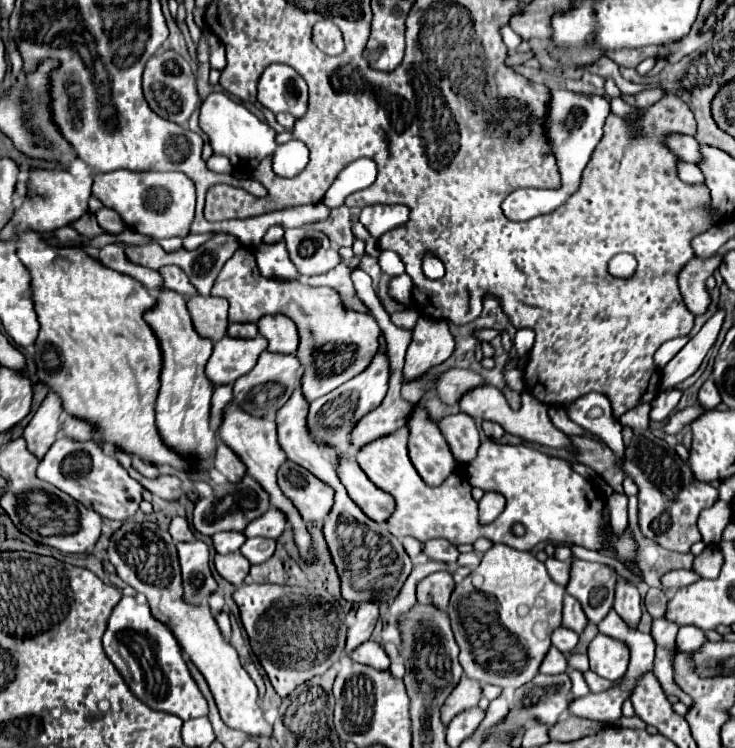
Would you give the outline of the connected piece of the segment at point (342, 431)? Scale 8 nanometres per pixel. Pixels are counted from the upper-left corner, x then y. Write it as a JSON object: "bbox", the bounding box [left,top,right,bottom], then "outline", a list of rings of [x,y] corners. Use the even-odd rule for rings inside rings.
{"bbox":[308,352,390,452],"outline":[[[378,352],[364,372],[360,372],[358,376],[354,376],[346,384],[338,386],[330,394],[310,402],[310,418],[308,418],[310,434],[314,438],[318,436],[318,442],[322,440],[322,442],[338,446],[342,452],[346,452],[350,448],[350,428],[354,428],[354,424],[366,412],[378,408],[380,402],[384,400],[386,390],[388,390],[388,368],[390,368],[388,354],[386,352]]]}

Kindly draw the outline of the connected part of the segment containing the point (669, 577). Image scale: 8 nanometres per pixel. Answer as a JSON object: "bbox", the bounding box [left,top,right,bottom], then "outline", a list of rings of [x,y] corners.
{"bbox":[662,570,700,590],"outline":[[[674,570],[674,572],[668,572],[664,578],[662,578],[662,586],[666,590],[678,590],[682,586],[688,586],[688,584],[694,584],[700,576],[694,572],[694,570]]]}

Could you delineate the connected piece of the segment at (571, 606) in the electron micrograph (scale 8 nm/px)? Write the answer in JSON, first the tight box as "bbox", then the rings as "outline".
{"bbox":[562,594,588,634],"outline":[[[568,594],[564,596],[564,612],[562,612],[562,616],[564,616],[562,624],[564,624],[566,628],[574,630],[576,634],[582,634],[582,632],[584,632],[584,628],[586,628],[586,624],[588,624],[588,618],[586,618],[582,606],[578,604],[578,600],[574,600],[574,598],[568,596]]]}

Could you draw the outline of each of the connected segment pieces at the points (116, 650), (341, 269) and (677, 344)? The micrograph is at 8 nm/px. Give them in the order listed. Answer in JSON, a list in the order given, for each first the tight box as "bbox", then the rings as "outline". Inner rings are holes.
[{"bbox":[102,596,208,720],"outline":[[[122,596],[108,618],[102,642],[106,656],[126,680],[130,692],[146,706],[174,714],[182,720],[208,714],[208,704],[182,660],[182,650],[174,640],[174,634],[162,622],[152,618],[148,604],[142,606],[134,596]]]},{"bbox":[308,262,368,312],"outline":[[[340,262],[334,270],[330,270],[326,274],[308,278],[308,284],[310,286],[330,286],[330,288],[338,290],[344,296],[344,300],[348,302],[346,304],[348,308],[368,312],[364,308],[364,304],[358,304],[358,300],[356,300],[356,292],[354,292],[354,286],[352,286],[352,280],[350,280],[350,270],[348,270],[348,264],[346,262]]]},{"bbox":[654,338,690,368],"outline":[[[676,338],[676,340],[668,340],[666,344],[662,344],[662,346],[658,348],[656,356],[654,356],[656,366],[658,366],[658,368],[666,366],[666,364],[682,350],[682,346],[684,346],[688,340],[690,340],[690,338]]]}]

